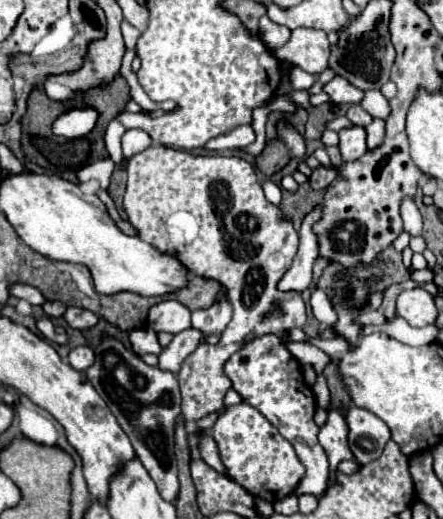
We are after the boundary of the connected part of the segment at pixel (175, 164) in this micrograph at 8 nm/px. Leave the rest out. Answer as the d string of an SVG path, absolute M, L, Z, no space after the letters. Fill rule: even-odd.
M151 145L145 151L133 155L127 161L127 191L125 191L125 213L129 223L139 231L139 237L159 249L179 259L191 273L207 279L215 279L227 287L227 295L233 305L233 319L219 337L219 343L201 343L181 365L177 381L181 385L181 415L185 421L197 421L209 413L223 407L223 395L231 389L231 381L223 373L223 363L239 351L251 339L285 329L303 327L305 303L301 293L281 293L277 281L283 277L291 259L295 257L299 235L289 221L281 217L281 209L267 201L261 183L257 181L255 169L241 157L223 155L195 155L183 149Z

